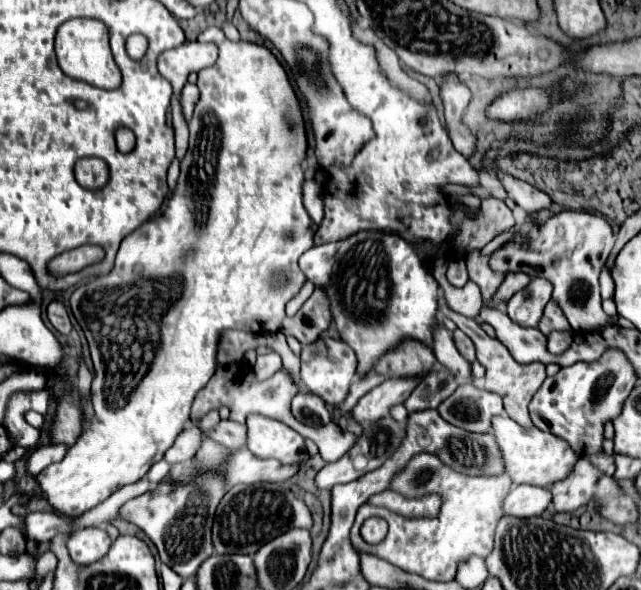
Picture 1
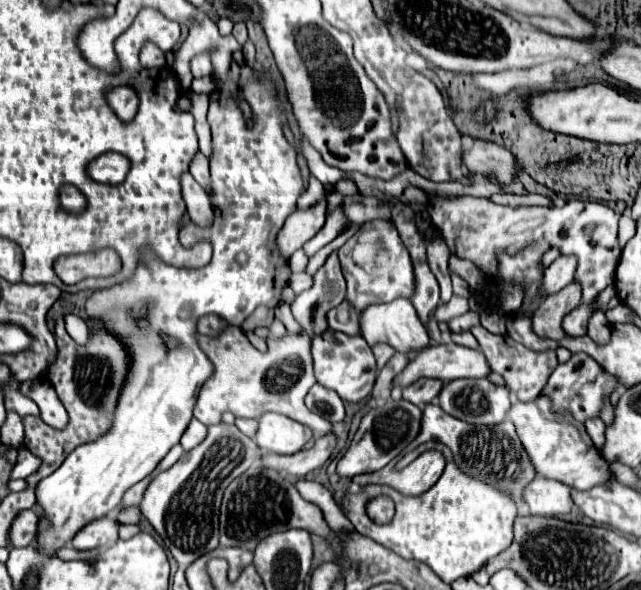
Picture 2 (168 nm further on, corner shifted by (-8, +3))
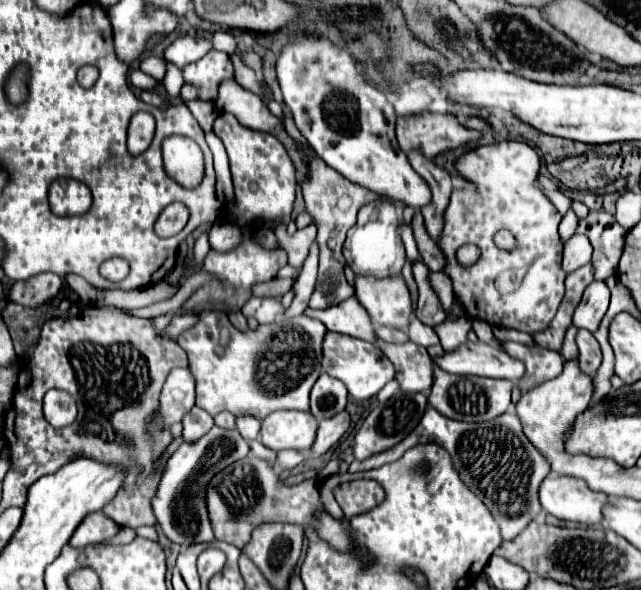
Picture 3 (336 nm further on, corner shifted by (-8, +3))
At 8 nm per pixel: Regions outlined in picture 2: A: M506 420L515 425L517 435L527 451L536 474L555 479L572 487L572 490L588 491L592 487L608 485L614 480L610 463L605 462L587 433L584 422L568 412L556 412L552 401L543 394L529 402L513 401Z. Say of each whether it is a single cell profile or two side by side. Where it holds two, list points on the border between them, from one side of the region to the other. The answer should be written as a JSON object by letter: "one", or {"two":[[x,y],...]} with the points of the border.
{"A":"one"}

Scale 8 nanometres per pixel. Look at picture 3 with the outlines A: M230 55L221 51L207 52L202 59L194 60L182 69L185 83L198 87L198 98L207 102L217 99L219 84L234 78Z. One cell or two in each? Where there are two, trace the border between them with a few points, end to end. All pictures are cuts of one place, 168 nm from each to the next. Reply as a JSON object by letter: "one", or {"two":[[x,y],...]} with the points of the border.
{"A":"one"}

